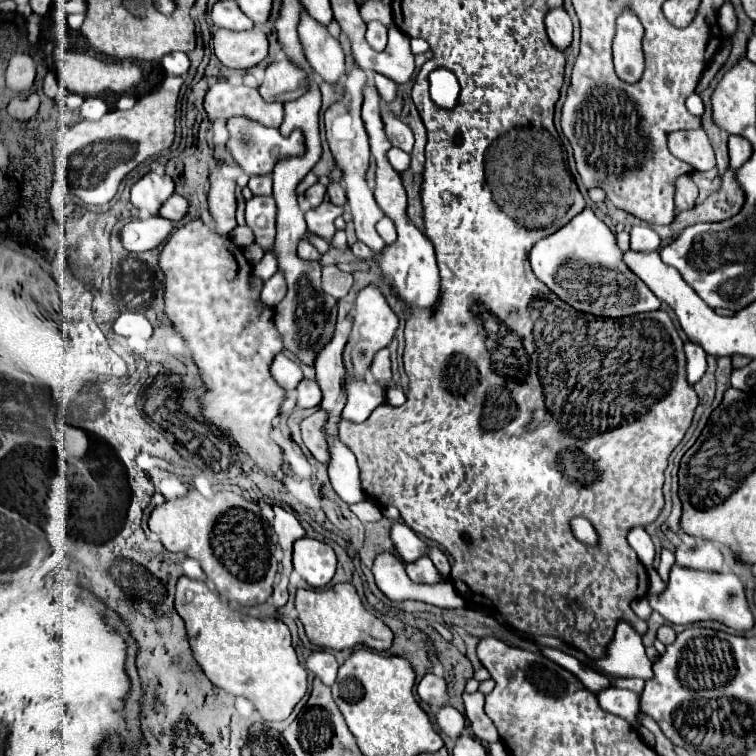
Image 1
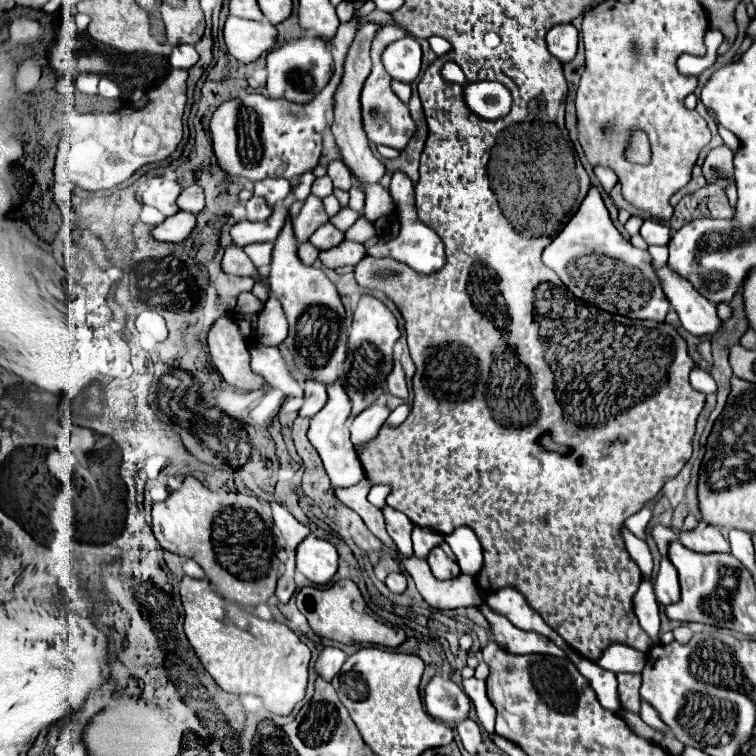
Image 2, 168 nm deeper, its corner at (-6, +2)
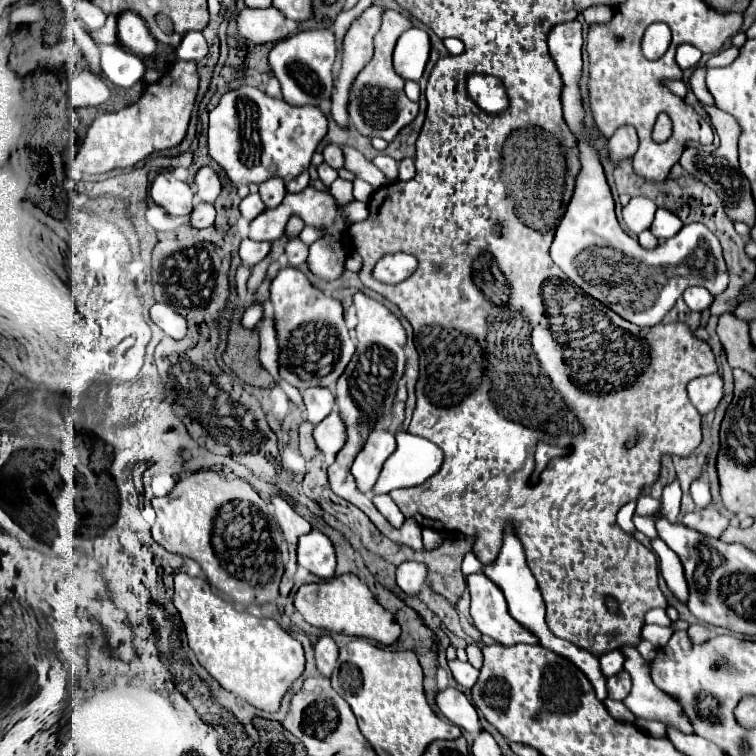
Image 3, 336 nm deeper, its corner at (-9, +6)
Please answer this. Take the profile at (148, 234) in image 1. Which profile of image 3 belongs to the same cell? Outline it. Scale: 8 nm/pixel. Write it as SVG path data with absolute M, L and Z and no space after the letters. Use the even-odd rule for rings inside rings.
M196 204L192 214L190 214L190 224L196 228L208 228L216 218L216 208L214 204Z

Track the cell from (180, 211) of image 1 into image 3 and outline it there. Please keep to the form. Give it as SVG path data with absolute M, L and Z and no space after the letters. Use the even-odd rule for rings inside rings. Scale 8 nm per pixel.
M208 166L200 168L196 174L196 198L200 202L214 202L220 190L222 190L222 184L218 174Z

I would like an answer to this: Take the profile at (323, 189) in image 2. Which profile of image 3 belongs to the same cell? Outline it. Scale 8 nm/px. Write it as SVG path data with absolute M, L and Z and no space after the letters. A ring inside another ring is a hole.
M322 162L318 166L318 174L320 174L320 180L324 182L324 186L330 186L336 178L338 178L338 170L334 170L332 166L328 166L326 162Z

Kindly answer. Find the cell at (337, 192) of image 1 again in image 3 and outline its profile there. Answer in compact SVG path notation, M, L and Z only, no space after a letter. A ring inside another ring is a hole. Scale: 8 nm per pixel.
M326 144L326 148L324 148L324 162L328 162L332 168L340 170L344 166L344 154L342 154L340 146Z

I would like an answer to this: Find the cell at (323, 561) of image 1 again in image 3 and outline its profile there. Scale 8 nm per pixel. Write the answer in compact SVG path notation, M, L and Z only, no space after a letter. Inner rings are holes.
M312 530L298 540L298 564L318 578L332 578L336 568L334 546L328 536Z

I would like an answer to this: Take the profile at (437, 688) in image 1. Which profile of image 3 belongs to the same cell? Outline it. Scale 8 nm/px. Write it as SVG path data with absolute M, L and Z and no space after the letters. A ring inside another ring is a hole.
M444 688L436 696L436 704L438 704L438 708L442 710L442 714L452 724L464 728L472 736L476 736L476 734L482 732L482 724L480 724L478 712L472 706L472 702L464 696L464 692L460 692L456 688Z

